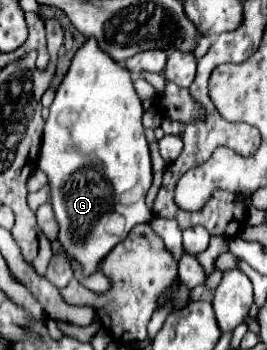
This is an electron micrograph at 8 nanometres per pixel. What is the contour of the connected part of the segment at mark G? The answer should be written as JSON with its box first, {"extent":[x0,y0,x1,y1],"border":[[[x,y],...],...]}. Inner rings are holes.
{"extent":[37,39,153,275],"border":[[[87,39],[73,55],[69,71],[57,87],[55,99],[49,107],[37,159],[37,167],[49,177],[51,205],[59,221],[59,241],[63,243],[65,251],[83,265],[87,275],[95,273],[99,261],[121,241],[121,237],[105,231],[105,223],[111,213],[121,213],[125,217],[125,233],[133,225],[153,219],[145,205],[145,193],[151,185],[151,157],[145,141],[145,127],[141,125],[145,109],[135,93],[131,73],[115,63],[97,45],[99,43],[95,39]]]}

